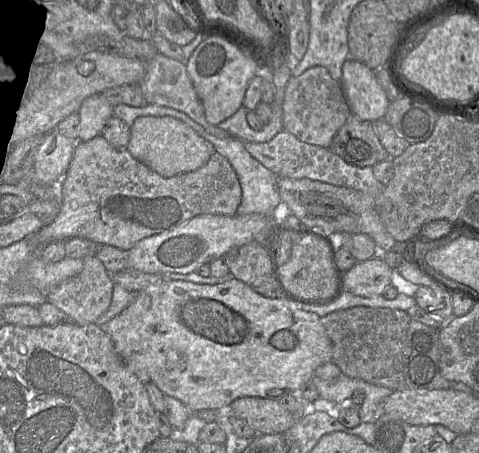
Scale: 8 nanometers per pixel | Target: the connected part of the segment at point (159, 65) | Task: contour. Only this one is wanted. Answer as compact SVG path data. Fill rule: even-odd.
M158 53L152 59L145 61L145 65L146 74L137 86L140 88L148 104L165 106L183 112L215 136L231 136L226 131L210 124L206 120L204 108L184 63Z

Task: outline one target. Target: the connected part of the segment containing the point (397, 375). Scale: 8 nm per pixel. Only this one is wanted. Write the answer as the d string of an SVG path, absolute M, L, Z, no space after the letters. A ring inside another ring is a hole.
M356 306L329 313L321 317L320 321L332 344L332 361L344 375L362 379L393 391L450 388L450 381L443 377L440 370L441 345L439 329L414 320L406 311Z

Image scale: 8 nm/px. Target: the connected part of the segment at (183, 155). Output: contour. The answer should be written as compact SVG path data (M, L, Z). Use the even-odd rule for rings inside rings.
M144 116L134 120L126 150L137 161L163 177L193 172L216 152L214 146L183 121L170 116Z

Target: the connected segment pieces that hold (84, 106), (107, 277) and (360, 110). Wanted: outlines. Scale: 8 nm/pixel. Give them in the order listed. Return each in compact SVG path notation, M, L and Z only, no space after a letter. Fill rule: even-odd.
M94 94L84 99L77 112L79 115L78 137L72 140L85 142L100 135L108 120L114 115L113 111L113 106L101 94Z
M84 257L83 268L73 276L51 290L46 301L64 312L67 318L79 325L96 324L101 315L109 308L113 294L112 275L96 257Z
M350 57L342 66L340 85L352 115L369 122L383 119L389 108L390 101L377 80L375 70Z

